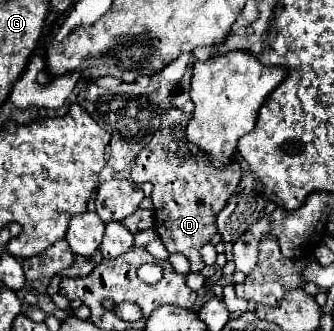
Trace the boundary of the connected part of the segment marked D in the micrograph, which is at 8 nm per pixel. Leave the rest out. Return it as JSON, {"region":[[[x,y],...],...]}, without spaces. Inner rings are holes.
{"region":[[[168,109],[162,113],[160,129],[154,133],[146,149],[136,155],[130,179],[138,185],[144,181],[154,185],[154,229],[158,237],[168,253],[184,255],[190,261],[190,271],[200,273],[204,267],[200,247],[216,233],[214,217],[218,215],[218,209],[222,209],[222,205],[226,205],[226,201],[234,195],[242,173],[238,163],[230,165],[226,171],[210,169],[206,165],[206,157],[202,157],[194,145],[186,143],[184,125],[174,125],[176,117],[182,117],[182,109]]]}

